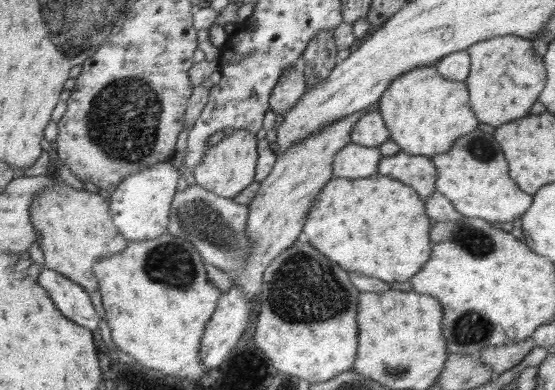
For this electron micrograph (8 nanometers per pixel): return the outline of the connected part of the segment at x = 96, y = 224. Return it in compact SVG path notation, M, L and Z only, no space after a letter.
M55 176L53 189L40 191L29 208L31 223L39 234L45 268L55 270L80 285L88 294L98 291L92 265L99 258L122 252L129 243L114 226L109 201L98 193L76 189Z

